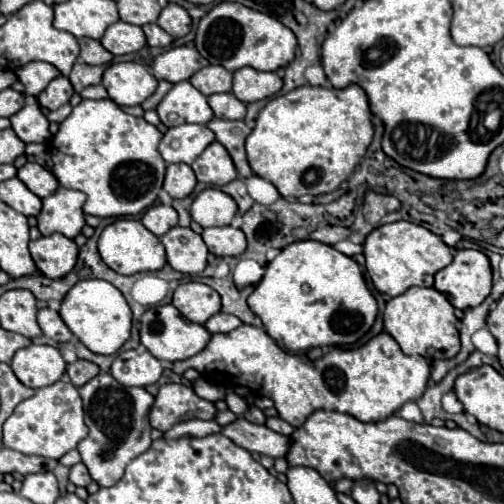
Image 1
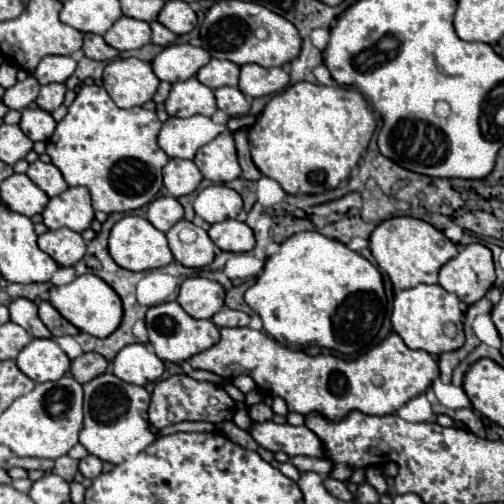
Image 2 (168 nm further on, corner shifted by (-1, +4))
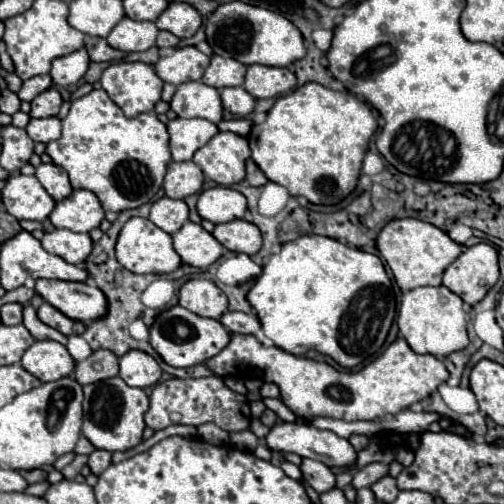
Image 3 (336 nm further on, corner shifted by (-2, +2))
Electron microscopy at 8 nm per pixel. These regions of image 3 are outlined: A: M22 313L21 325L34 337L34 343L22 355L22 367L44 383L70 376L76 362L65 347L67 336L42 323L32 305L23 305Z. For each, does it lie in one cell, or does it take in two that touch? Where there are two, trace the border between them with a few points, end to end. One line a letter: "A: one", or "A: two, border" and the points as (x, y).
A: two, border (34, 340), (51, 339), (65, 345)

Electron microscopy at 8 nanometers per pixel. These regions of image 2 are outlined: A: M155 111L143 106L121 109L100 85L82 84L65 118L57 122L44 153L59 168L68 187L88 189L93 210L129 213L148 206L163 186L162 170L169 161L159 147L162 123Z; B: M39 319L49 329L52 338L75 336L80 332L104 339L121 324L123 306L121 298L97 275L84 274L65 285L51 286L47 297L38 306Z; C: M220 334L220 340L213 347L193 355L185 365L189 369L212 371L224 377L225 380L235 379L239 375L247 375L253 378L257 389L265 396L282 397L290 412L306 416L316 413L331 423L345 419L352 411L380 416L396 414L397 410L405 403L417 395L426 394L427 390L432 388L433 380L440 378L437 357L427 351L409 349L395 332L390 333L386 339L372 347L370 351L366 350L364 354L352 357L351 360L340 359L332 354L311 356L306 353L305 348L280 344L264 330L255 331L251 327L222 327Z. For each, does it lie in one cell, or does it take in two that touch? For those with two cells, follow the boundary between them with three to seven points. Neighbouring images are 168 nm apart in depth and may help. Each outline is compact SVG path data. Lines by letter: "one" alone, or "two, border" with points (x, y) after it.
A: one
B: two, border (46, 298), (63, 316), (80, 331)
C: one

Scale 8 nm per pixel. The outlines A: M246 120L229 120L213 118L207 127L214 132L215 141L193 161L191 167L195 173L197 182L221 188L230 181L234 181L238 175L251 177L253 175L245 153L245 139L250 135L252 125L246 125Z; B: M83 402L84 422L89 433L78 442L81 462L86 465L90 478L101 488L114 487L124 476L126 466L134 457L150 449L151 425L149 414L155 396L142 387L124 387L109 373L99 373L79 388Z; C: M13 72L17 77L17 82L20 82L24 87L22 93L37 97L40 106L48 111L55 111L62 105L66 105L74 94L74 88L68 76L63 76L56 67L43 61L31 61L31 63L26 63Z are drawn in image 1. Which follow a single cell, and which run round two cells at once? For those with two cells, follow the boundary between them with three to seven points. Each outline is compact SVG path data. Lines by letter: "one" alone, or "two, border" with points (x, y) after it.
A: two, border (215, 141), (217, 140), (224, 147), (239, 174)
B: one
C: two, border (61, 74), (56, 76), (37, 96)

